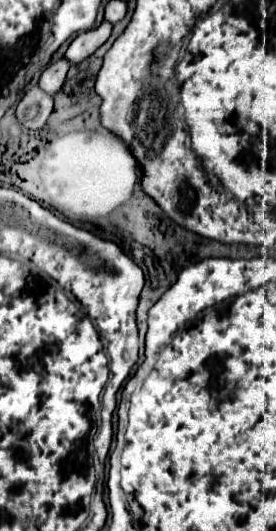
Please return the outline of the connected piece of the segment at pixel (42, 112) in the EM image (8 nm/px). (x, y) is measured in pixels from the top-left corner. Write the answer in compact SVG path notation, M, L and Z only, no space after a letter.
M32 87L20 99L16 107L16 117L26 129L42 129L52 113L52 97L40 87Z

